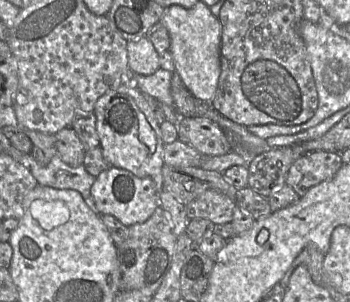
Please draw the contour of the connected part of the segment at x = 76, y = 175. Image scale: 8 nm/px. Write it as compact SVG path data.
M55 155L47 166L40 166L37 163L37 166L29 168L29 171L37 180L38 186L75 190L82 195L88 207L96 211L91 195L91 187L96 178L83 166L71 167L64 163L59 155Z

